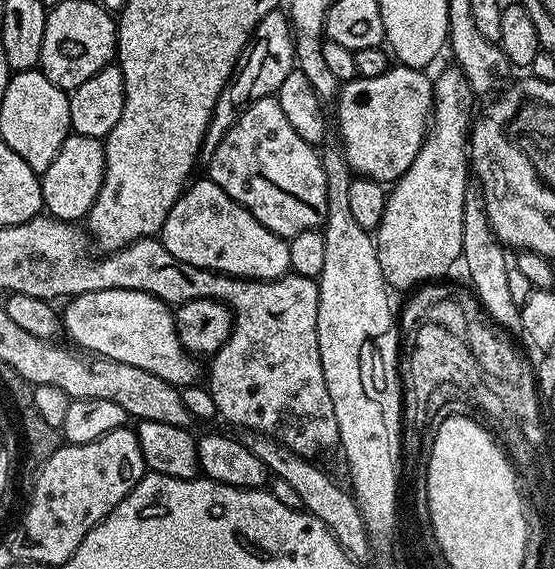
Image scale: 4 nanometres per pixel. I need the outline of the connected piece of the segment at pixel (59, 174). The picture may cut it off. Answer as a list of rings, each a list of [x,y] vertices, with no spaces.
[[[70,132],[69,137],[59,147],[59,155],[51,159],[51,167],[40,173],[41,203],[47,210],[48,216],[59,221],[77,223],[88,218],[89,208],[101,190],[105,174],[105,146],[102,138],[88,137]]]

